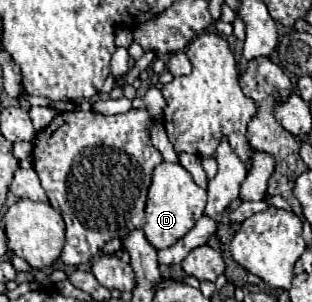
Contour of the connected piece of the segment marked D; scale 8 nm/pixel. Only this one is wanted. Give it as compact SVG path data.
M160 163L154 169L152 185L146 199L146 221L144 221L144 235L154 249L166 249L182 239L196 221L204 215L206 207L206 191L200 189L192 179L190 173L180 163Z

